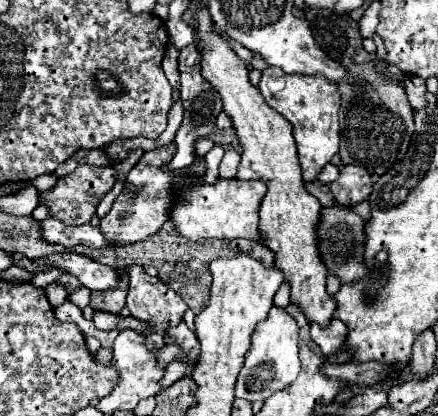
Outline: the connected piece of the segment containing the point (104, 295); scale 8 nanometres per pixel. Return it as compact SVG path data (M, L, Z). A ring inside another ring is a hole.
M117 268L117 272L121 272L121 280L119 280L117 288L113 288L109 292L91 292L89 306L93 310L107 310L107 312L117 314L125 306L125 296L127 296L127 288L129 288L129 272L127 272L127 268Z

